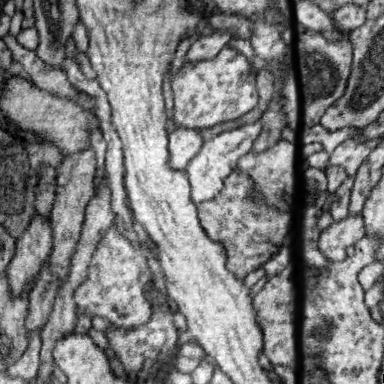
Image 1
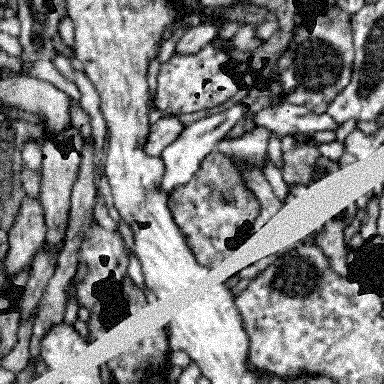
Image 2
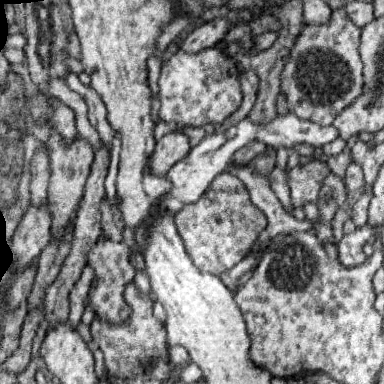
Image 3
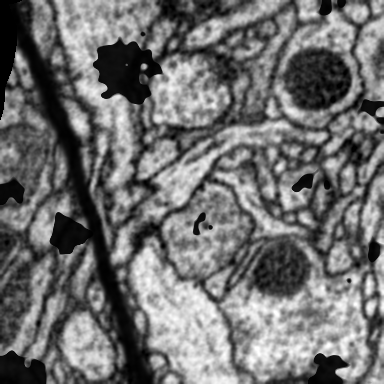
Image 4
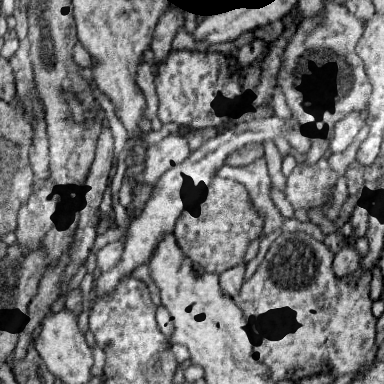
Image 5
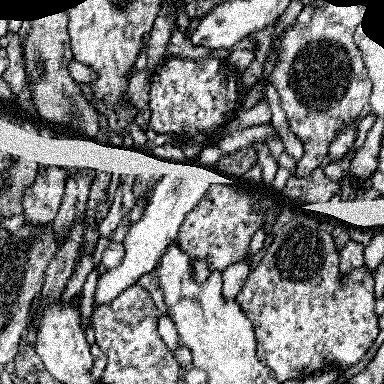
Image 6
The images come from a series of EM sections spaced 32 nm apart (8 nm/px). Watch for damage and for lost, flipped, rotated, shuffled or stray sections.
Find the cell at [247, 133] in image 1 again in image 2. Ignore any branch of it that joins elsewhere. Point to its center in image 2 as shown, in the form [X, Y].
[183, 158]

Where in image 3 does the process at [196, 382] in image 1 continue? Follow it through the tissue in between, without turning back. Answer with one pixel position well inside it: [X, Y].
[191, 373]

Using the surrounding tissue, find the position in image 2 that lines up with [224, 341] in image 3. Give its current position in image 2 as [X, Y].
[225, 343]

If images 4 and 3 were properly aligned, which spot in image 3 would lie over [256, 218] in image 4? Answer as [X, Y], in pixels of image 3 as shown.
[267, 214]

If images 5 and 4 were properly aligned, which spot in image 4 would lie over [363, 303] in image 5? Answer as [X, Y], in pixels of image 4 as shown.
[353, 306]

